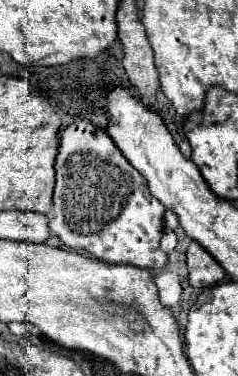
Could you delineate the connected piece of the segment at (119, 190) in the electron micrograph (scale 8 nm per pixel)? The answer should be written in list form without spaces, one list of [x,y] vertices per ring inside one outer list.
[[[76,119],[60,133],[56,189],[50,229],[62,245],[106,263],[162,269],[168,261],[160,249],[166,207],[148,191],[146,179],[124,159],[108,133],[86,119]]]

